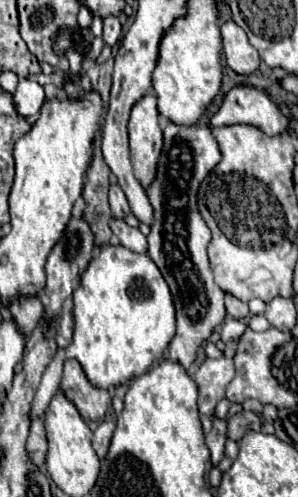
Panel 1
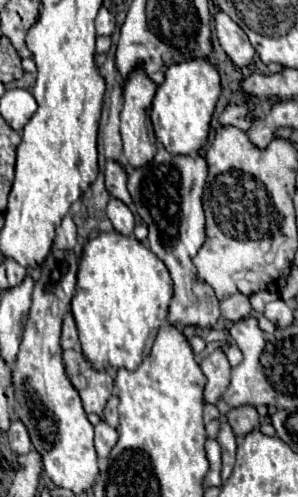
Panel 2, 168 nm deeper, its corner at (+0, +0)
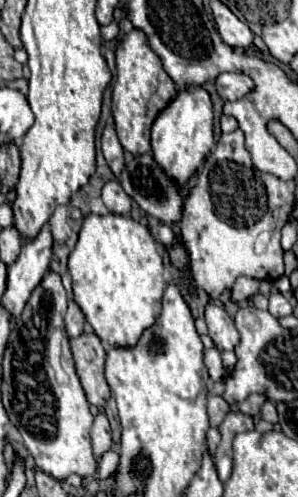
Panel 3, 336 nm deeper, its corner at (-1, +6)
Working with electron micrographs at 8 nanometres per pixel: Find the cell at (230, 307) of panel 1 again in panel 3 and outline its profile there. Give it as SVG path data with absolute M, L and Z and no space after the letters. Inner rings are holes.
M237 278L237 282L231 288L231 300L233 302L245 302L259 290L259 280L255 278Z

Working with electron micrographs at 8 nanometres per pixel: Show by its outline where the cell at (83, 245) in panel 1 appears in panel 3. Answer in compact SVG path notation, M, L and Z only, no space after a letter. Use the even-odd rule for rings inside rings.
M49 270L33 290L21 318L15 322L3 356L3 406L9 420L23 436L35 466L57 480L71 474L91 478L97 460L91 450L89 402L77 378L63 316L67 310L67 292L61 276Z

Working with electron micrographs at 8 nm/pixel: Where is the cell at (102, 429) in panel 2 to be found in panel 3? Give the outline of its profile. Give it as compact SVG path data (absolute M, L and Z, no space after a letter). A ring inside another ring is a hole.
M103 412L95 416L93 428L91 428L91 440L93 440L93 452L95 456L101 456L103 452L113 448L113 438L111 438L111 426L109 420Z

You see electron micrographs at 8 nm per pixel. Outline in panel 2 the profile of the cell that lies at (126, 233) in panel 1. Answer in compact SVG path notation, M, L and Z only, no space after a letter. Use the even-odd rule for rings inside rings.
M110 198L108 206L106 206L106 216L110 218L110 222L114 224L114 230L128 236L134 230L134 214L130 212L130 208L116 198Z

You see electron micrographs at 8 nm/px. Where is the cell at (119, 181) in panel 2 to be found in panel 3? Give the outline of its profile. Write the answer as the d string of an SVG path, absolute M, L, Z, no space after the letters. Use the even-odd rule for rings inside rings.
M105 126L103 130L103 138L101 138L101 148L103 148L103 156L109 164L109 168L113 170L115 176L121 176L125 162L123 162L123 146L117 140L115 128L113 126Z

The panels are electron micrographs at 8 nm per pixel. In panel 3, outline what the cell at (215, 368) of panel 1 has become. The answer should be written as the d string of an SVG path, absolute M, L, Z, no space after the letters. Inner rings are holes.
M209 304L205 308L205 322L209 328L209 336L219 352L235 350L235 346L239 344L239 332L235 328L233 318L221 306Z

